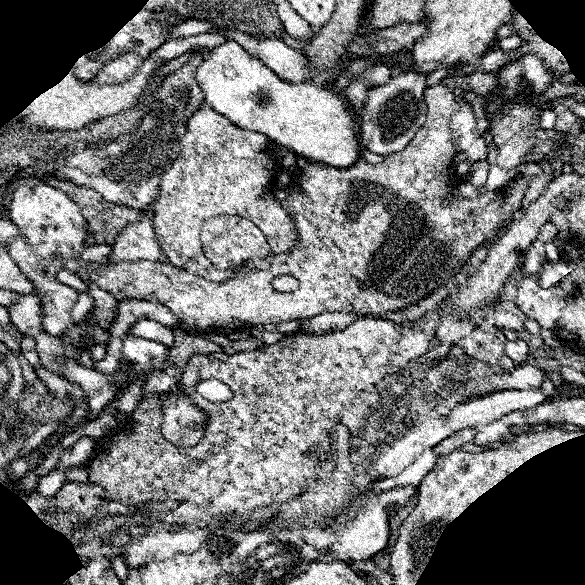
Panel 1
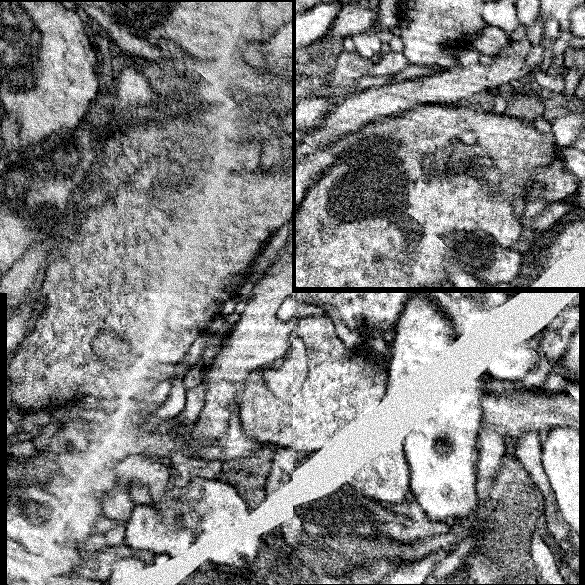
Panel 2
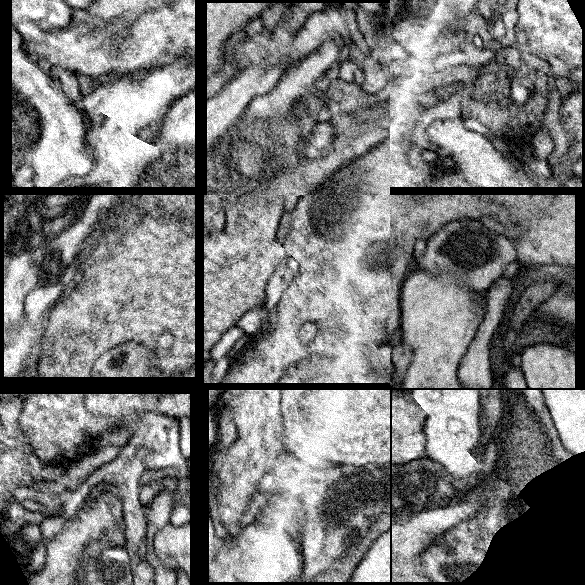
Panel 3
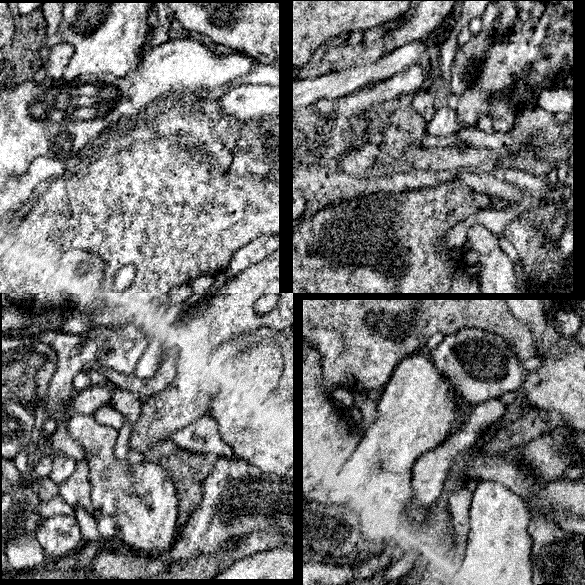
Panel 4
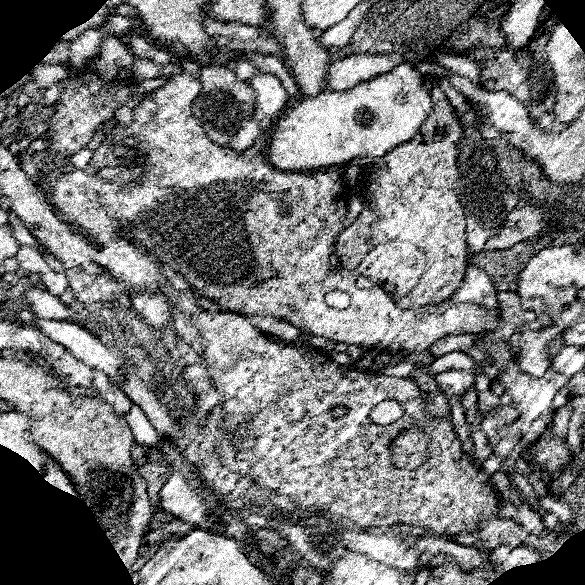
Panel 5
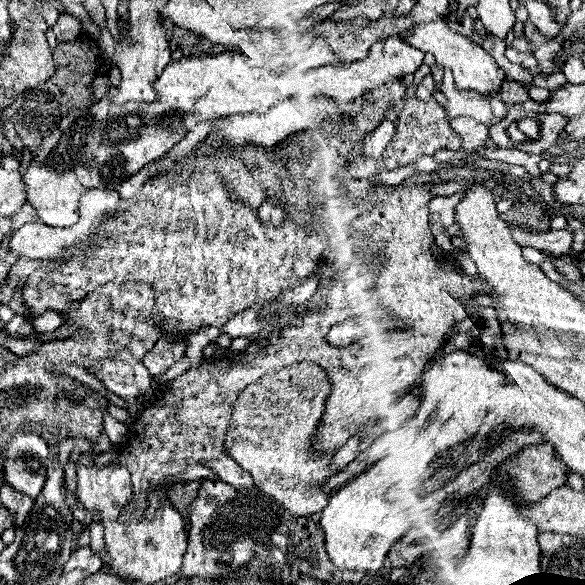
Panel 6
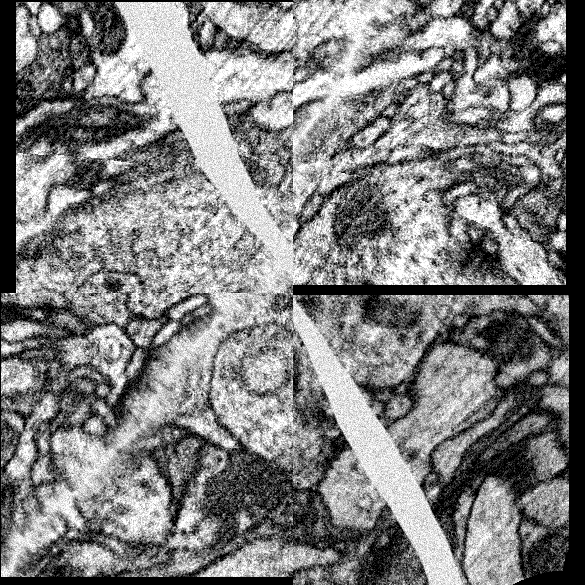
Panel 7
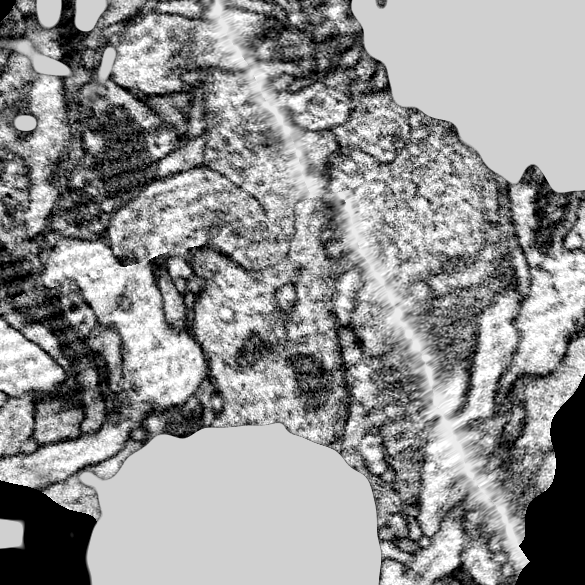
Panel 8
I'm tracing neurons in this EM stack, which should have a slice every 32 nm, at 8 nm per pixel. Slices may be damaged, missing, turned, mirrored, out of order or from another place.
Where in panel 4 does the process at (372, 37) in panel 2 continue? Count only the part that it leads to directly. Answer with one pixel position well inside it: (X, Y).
(424, 101)

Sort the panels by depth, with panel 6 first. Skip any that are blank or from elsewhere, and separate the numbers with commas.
6, 8, 7, 3, 4, 1, 5, 2

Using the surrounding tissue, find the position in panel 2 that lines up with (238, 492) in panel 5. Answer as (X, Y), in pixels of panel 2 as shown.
(121, 158)

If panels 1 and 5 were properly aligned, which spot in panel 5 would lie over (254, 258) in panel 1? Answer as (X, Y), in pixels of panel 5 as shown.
(371, 280)

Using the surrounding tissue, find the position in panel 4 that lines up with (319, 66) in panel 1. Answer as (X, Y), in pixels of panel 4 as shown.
(453, 453)

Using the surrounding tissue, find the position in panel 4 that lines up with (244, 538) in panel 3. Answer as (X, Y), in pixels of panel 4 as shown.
(141, 472)

